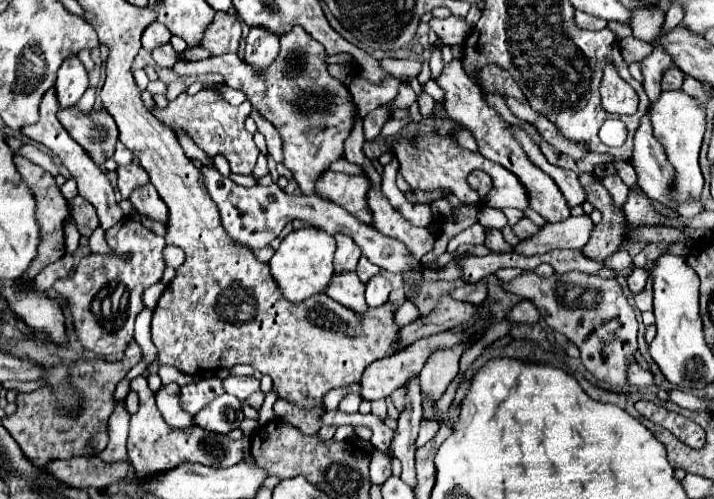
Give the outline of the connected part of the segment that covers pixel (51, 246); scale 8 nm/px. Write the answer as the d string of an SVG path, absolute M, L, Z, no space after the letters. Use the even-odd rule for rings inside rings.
M15 155L13 161L15 161L15 167L17 167L19 175L21 175L23 181L27 183L27 187L31 189L31 193L33 193L33 197L35 197L35 203L37 203L37 221L39 221L39 229L41 229L41 241L39 241L39 249L37 249L35 261L31 261L27 273L21 277L21 279L33 279L41 269L45 269L49 263L53 263L53 261L57 261L57 259L61 259L61 257L65 255L65 245L63 245L63 223L65 223L65 219L69 217L69 205L67 205L65 197L61 195L61 191L59 191L59 195L57 195L57 185L55 185L55 179L53 179L51 173L47 173L47 171L41 169L39 165L35 165L35 163L31 163L29 159L19 157L19 155Z

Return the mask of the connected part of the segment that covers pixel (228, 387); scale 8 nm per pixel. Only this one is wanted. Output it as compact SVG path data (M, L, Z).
M227 377L223 379L225 391L235 395L239 401L245 401L251 393L259 391L259 379L257 377Z

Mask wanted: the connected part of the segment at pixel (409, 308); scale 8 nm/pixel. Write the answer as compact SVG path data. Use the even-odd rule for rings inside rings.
M405 301L403 307L395 313L395 325L397 325L397 327L403 327L403 325L415 321L417 315L419 315L419 309L417 309L413 303L407 303L407 301Z

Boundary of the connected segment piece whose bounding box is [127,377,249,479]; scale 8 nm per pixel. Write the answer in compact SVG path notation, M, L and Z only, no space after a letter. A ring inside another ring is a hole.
M145 377L131 379L131 389L139 393L139 411L131 415L131 427L129 427L129 461L135 467L135 473L139 479L161 473L165 469L173 469L181 463L203 463L209 467L231 467L243 459L243 449L249 449L249 439L229 441L225 435L207 433L205 429L195 427L195 431L177 431L165 423L161 417L157 405L155 405L155 393L149 389Z

